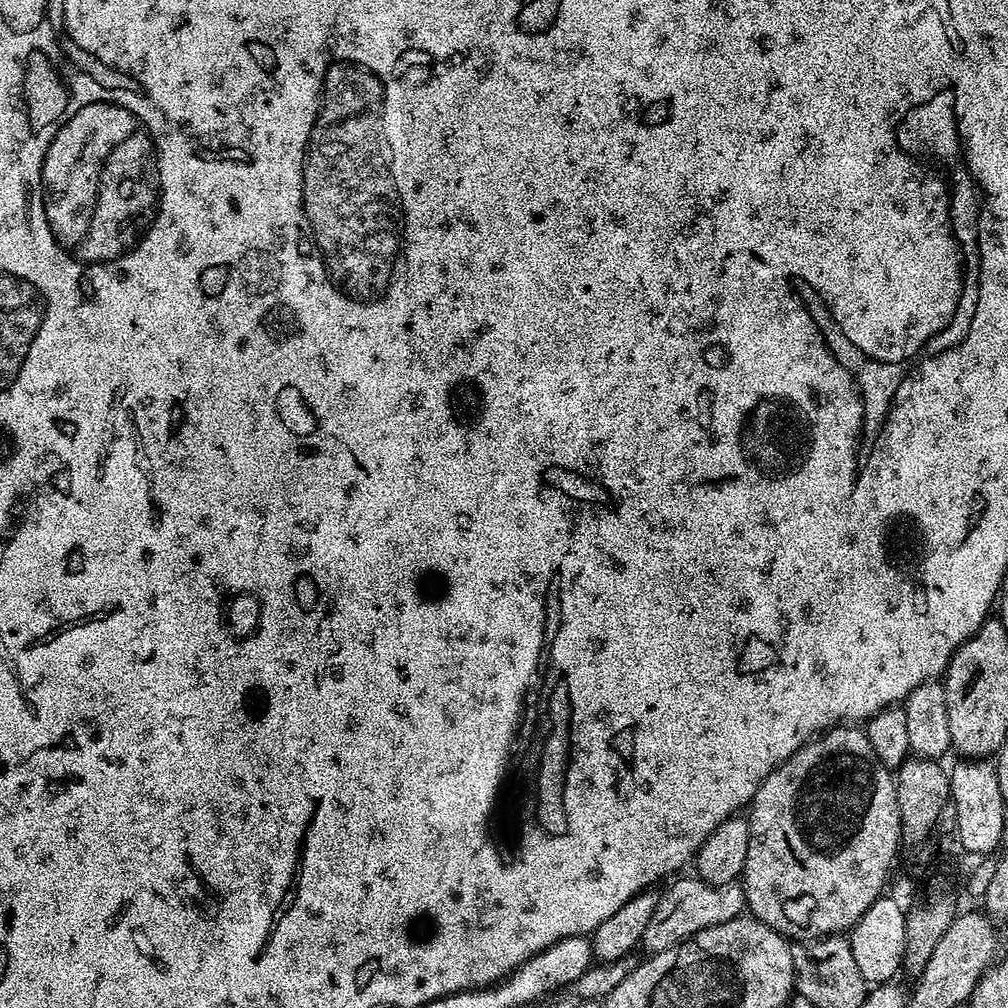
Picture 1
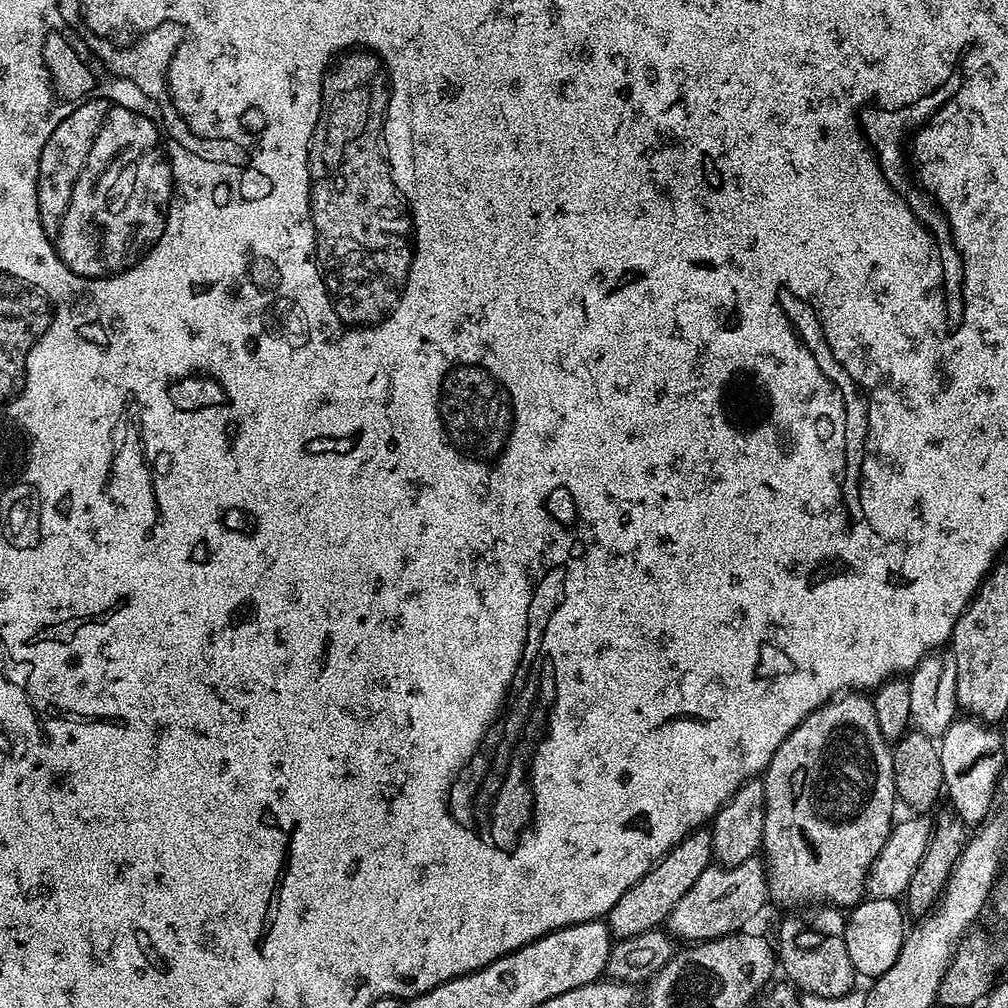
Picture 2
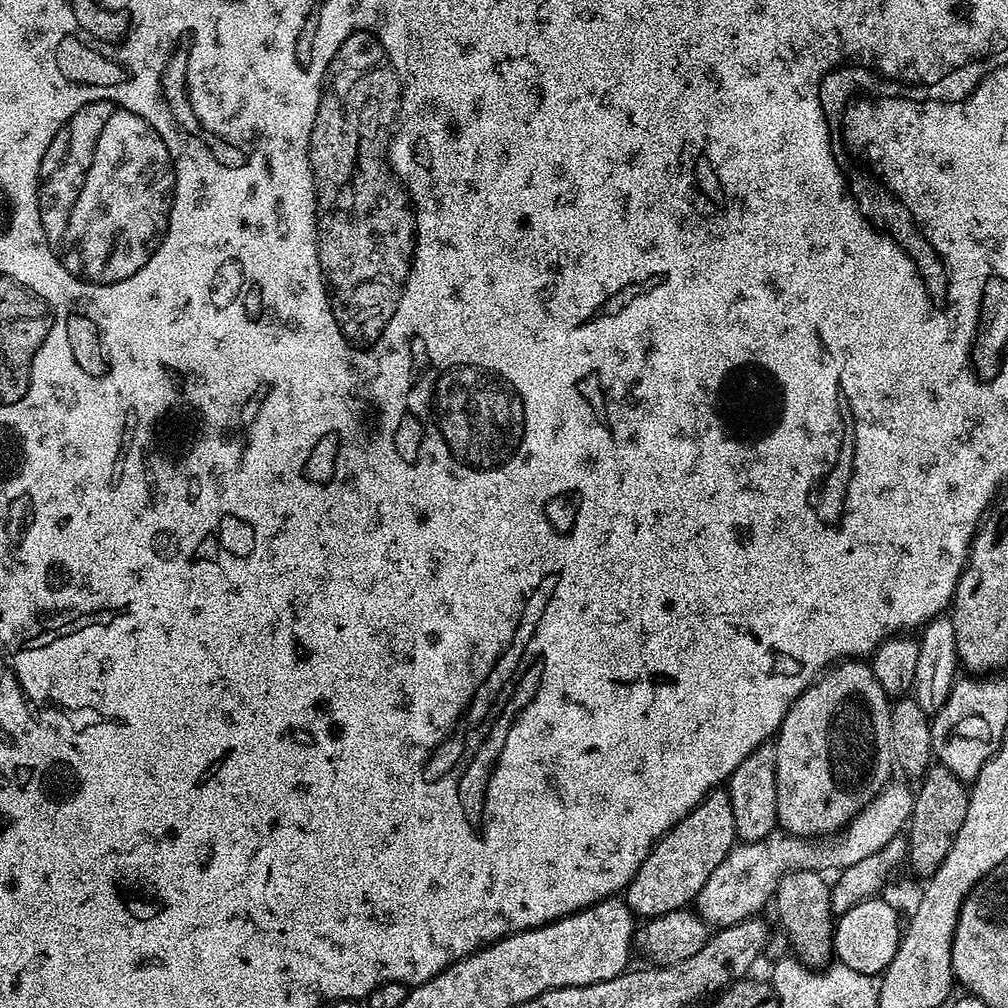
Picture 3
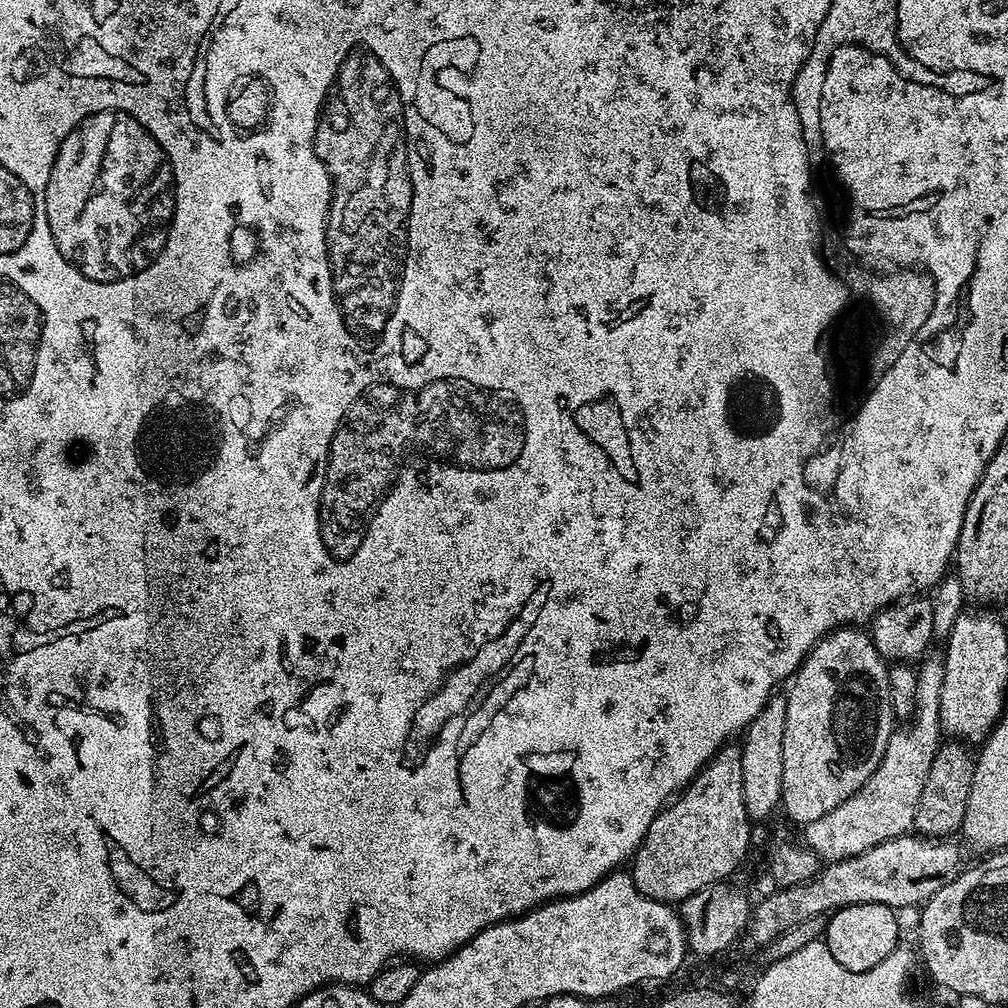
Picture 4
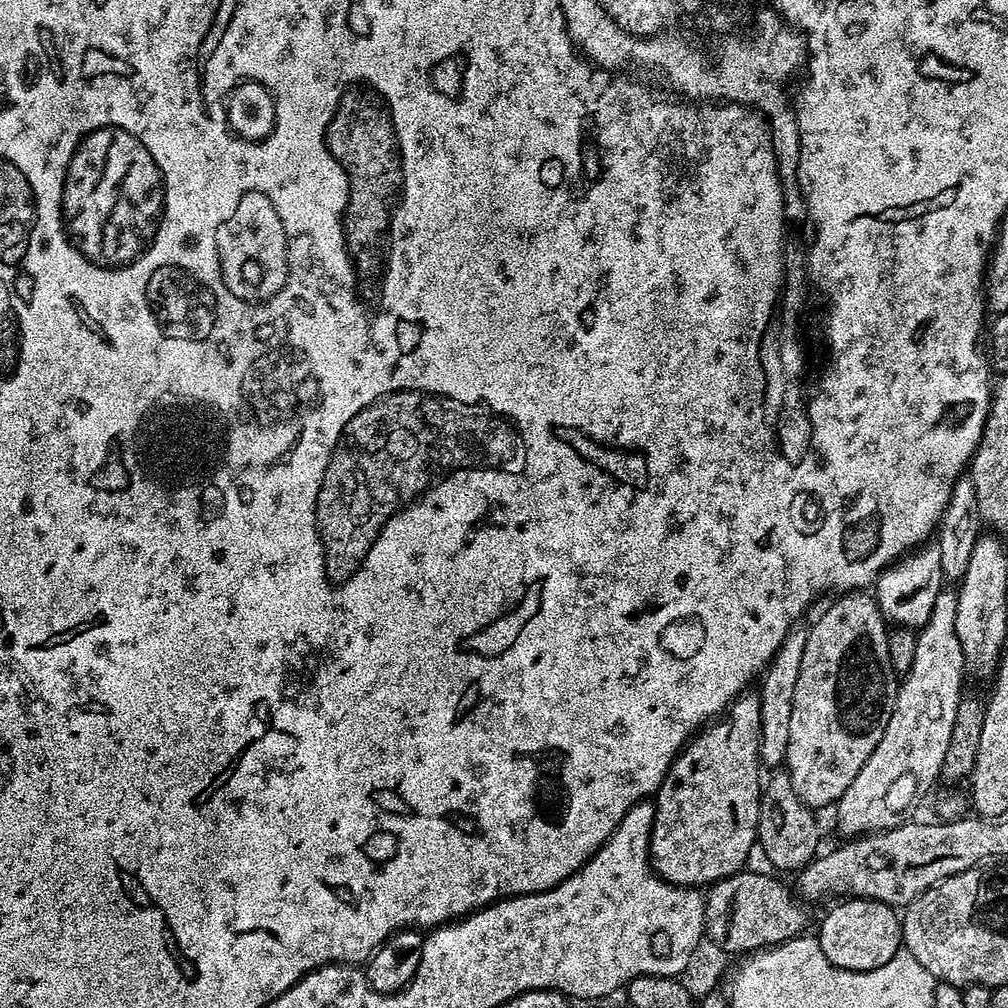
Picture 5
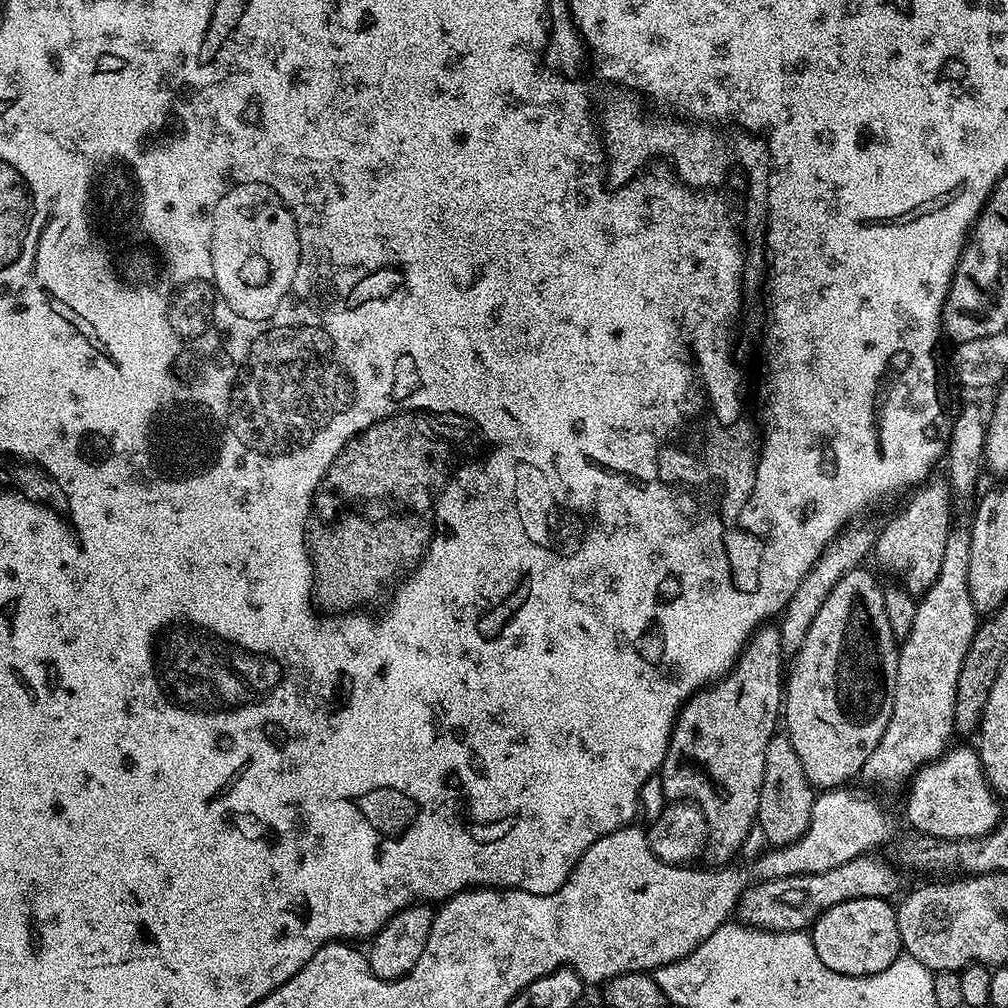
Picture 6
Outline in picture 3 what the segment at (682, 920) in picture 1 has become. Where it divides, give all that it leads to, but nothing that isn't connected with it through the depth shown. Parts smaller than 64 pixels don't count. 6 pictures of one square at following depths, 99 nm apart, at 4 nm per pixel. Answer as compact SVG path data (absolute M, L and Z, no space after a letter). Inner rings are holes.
M890 782L845 828L831 837L801 838L777 830L765 840L737 843L728 851L726 858L722 858L714 874L706 878L706 886L702 886L694 901L695 911L700 913L705 924L717 929L759 917L767 904L769 907L778 882L787 872L810 870L828 874L831 868L843 870L870 854L877 854L891 839L899 837L909 823L913 797L912 788Z

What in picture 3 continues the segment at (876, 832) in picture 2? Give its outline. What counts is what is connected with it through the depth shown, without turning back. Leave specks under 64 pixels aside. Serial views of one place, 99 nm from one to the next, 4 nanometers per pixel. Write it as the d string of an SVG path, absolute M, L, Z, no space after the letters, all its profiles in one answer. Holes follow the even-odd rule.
M849 658L820 673L808 689L790 706L780 730L774 737L776 749L776 789L779 827L792 836L825 838L845 828L881 790L890 783L892 747L890 746L890 698L878 686L871 663Z

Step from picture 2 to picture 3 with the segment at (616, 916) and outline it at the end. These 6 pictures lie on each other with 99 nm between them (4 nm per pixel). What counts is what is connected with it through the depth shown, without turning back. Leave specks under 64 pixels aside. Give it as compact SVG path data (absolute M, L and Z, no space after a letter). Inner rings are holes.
M713 790L693 812L687 812L650 850L646 862L629 882L622 899L637 917L651 918L688 908L706 886L706 878L722 863L737 843L734 810L727 791Z

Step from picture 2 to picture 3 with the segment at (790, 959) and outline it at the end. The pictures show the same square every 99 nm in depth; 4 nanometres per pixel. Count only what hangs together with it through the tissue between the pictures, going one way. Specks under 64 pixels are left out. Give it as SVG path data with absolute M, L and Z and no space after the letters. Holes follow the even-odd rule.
M802 870L787 872L778 882L774 908L780 915L780 924L792 943L795 959L812 966L824 966L833 959L832 934L834 915L831 910L831 887L821 873Z

